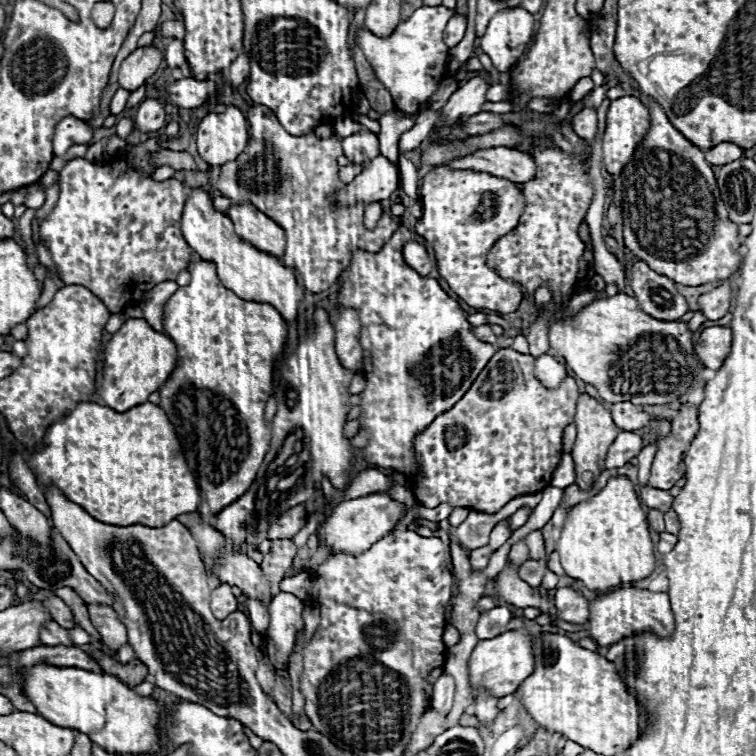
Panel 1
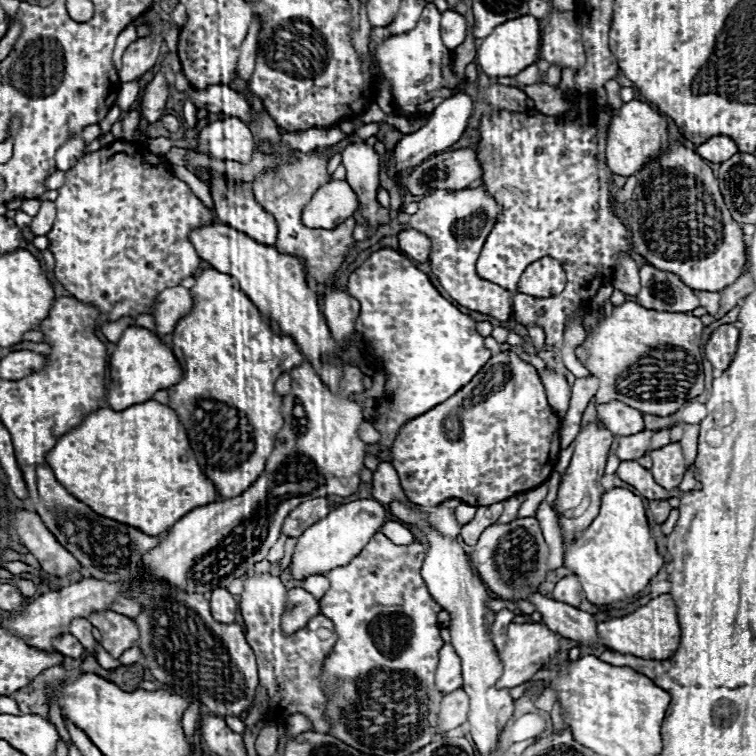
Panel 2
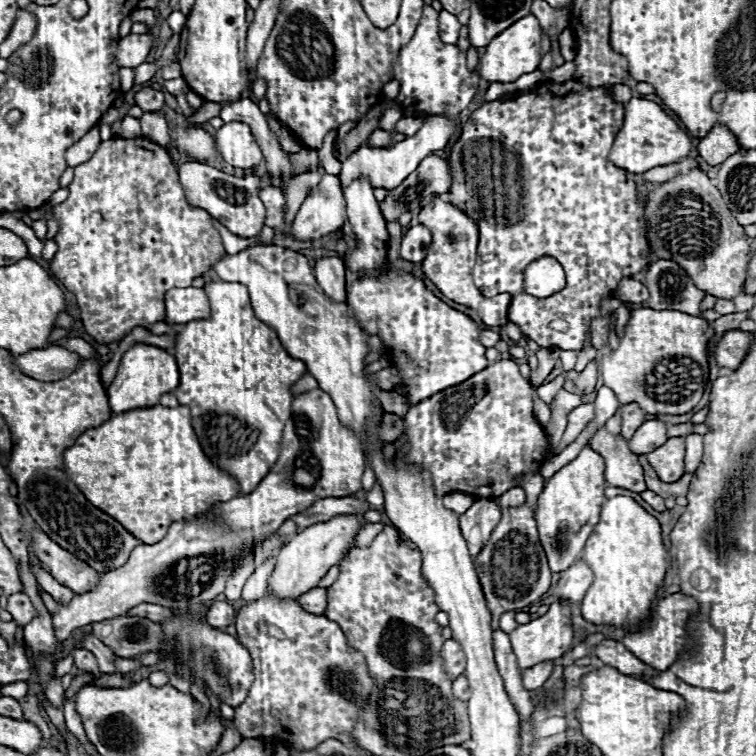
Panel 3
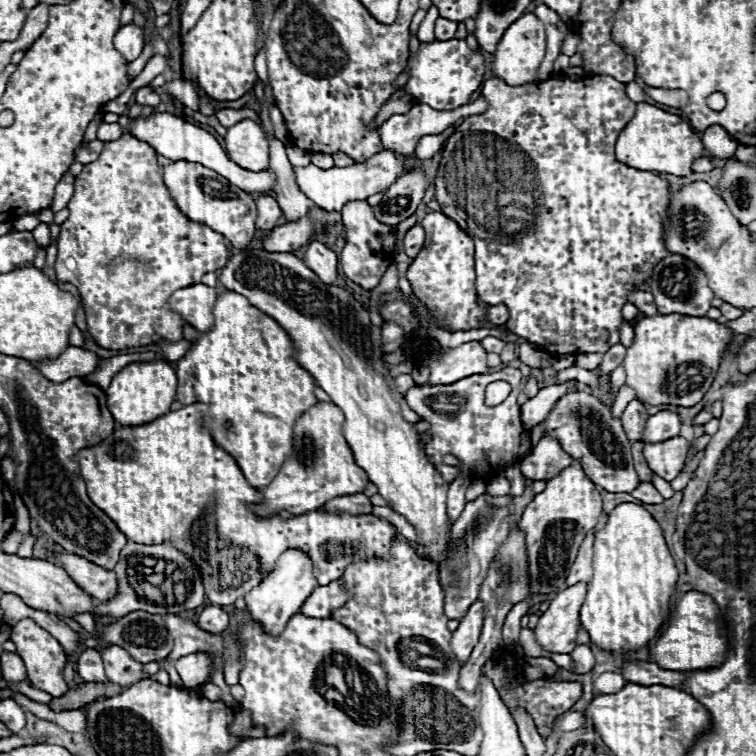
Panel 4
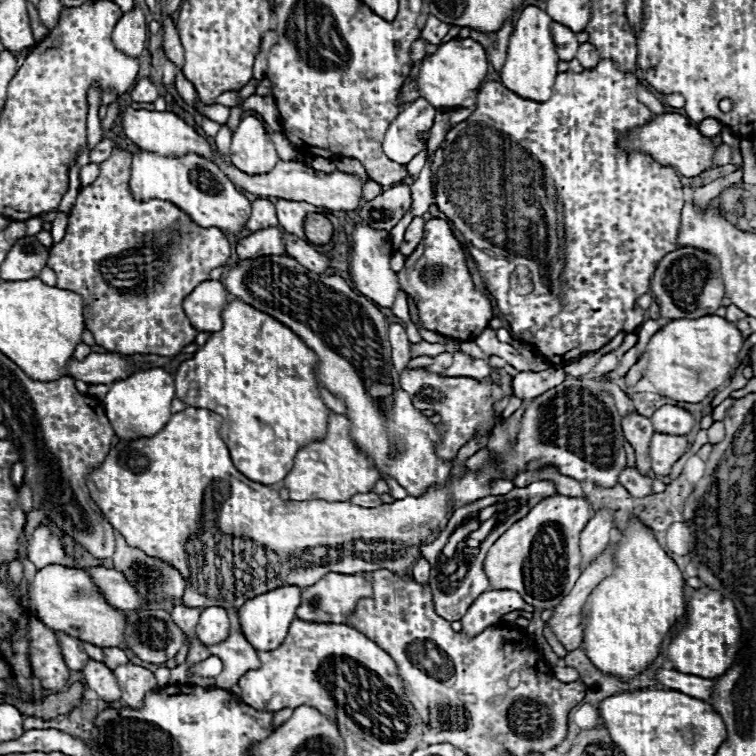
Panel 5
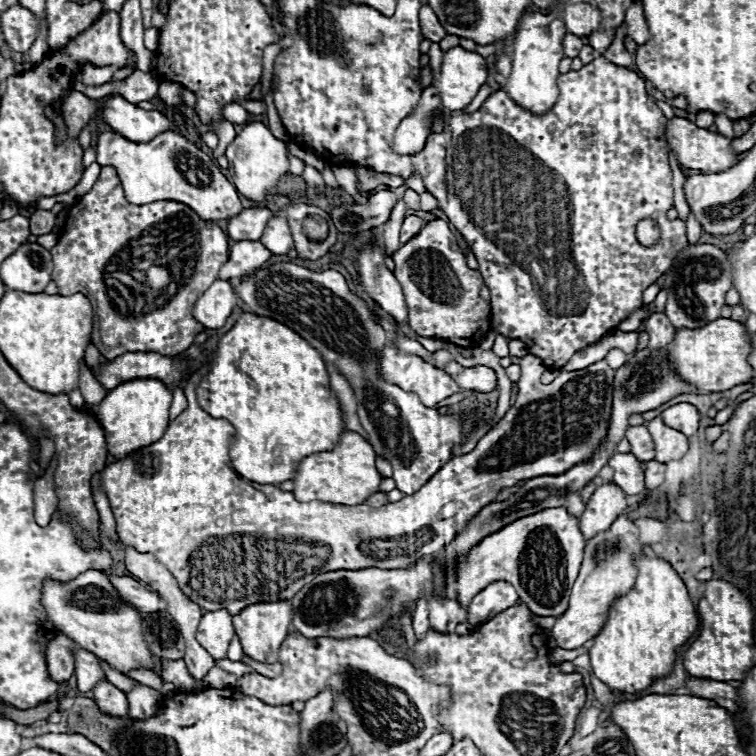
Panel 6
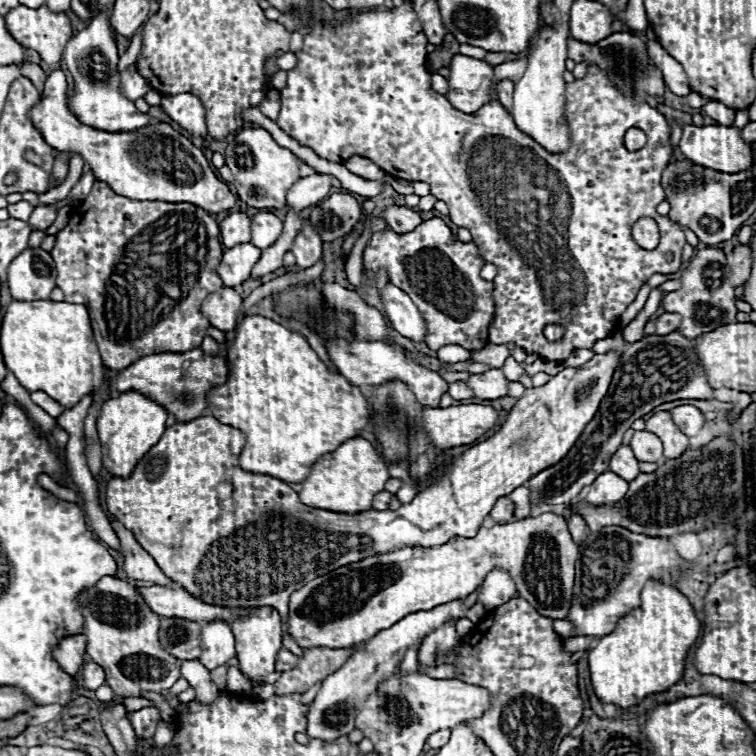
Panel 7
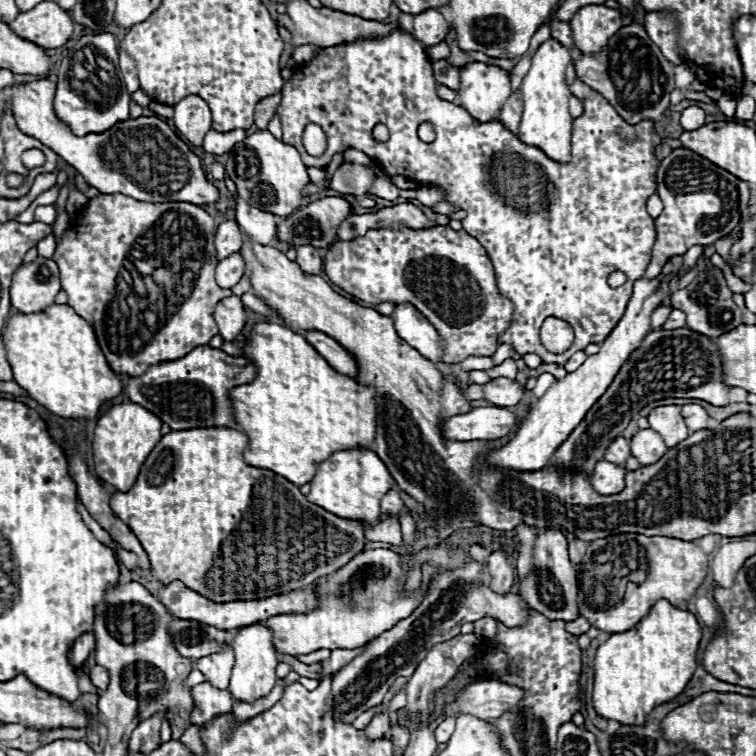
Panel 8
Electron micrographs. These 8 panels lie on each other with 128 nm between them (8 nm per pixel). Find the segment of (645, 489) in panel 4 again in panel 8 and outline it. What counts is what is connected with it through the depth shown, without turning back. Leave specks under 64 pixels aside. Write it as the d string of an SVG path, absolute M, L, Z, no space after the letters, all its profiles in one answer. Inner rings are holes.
M616 438L612 444L610 444L610 448L606 450L606 456L604 456L604 460L608 460L608 462L612 462L612 464L616 464L616 466L626 466L626 460L630 458L630 442L626 440L626 438Z

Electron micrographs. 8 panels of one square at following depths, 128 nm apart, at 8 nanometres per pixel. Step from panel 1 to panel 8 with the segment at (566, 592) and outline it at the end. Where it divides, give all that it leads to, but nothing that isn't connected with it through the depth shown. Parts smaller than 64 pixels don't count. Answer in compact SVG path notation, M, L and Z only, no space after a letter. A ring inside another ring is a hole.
M602 460L596 464L596 470L590 476L590 482L598 494L612 496L624 490L624 476L626 476L624 468Z

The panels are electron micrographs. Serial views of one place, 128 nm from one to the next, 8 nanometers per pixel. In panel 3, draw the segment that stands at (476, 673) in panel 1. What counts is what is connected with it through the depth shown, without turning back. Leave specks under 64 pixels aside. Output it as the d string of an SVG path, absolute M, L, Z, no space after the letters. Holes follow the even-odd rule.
M566 600L558 602L558 604L552 604L550 610L528 622L528 624L522 624L518 626L516 630L510 632L510 642L514 642L514 654L516 654L516 660L518 660L518 670L524 672L540 662L548 662L548 660L556 660L556 658L562 658L572 642L574 642L574 632L572 632L572 620L570 620L570 606Z

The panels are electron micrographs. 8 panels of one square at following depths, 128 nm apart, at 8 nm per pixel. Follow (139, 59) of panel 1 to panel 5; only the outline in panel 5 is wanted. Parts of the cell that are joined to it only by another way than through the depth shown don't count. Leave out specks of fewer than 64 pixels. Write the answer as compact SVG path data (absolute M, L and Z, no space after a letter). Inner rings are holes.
M134 8L132 12L124 14L112 32L114 46L130 58L138 58L142 54L142 50L146 48L146 40L148 24L140 8Z

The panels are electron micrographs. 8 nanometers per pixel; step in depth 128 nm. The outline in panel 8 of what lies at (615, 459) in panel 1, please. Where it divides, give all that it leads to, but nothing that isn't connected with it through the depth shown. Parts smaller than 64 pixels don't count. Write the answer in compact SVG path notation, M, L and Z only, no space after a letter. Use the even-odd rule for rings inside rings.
M686 404L686 406L682 406L682 416L684 416L684 422L686 422L686 426L688 426L690 432L704 430L706 424L708 424L708 414L698 404Z

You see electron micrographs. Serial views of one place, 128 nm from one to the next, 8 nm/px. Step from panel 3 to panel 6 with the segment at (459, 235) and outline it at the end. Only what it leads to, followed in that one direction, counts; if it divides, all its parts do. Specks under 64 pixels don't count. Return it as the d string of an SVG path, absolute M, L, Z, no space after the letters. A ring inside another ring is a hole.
M444 220L428 222L416 238L392 254L396 278L410 308L412 330L426 338L440 338L462 348L476 348L490 332L490 304L480 298L480 272L468 268L452 230Z

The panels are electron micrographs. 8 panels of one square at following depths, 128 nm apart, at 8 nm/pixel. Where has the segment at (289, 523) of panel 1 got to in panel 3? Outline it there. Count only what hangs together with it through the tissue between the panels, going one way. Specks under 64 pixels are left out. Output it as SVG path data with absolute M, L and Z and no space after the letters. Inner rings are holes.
M346 496L346 498L324 498L324 500L318 500L314 502L310 508L306 508L304 512L300 514L294 514L292 516L292 522L304 530L312 524L318 524L318 522L326 522L334 516L340 516L340 514L364 514L366 512L366 504L352 498L352 496Z

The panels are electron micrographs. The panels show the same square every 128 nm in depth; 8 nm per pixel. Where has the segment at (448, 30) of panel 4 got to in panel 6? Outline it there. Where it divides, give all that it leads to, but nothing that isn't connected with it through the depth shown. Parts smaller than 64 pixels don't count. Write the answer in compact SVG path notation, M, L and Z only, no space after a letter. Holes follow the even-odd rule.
M430 6L420 8L420 28L422 28L424 38L430 42L440 42L446 36L446 30L440 26L440 22Z

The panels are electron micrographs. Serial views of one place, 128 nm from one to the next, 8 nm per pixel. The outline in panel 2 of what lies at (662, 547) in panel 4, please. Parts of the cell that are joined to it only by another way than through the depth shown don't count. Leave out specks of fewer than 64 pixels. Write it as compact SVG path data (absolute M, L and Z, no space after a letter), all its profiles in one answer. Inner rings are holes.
M626 488L604 492L600 514L576 540L566 544L564 568L580 578L586 598L596 606L614 604L642 592L662 568L662 556L652 540L642 498Z

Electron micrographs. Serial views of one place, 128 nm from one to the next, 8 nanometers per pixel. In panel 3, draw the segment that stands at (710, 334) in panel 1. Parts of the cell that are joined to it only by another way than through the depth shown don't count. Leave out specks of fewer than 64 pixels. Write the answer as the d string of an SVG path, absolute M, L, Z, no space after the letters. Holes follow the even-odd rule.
M728 330L724 332L722 340L716 344L714 348L714 360L718 362L720 368L738 368L740 362L744 360L748 348L752 342L752 334L750 332L742 332L742 330Z

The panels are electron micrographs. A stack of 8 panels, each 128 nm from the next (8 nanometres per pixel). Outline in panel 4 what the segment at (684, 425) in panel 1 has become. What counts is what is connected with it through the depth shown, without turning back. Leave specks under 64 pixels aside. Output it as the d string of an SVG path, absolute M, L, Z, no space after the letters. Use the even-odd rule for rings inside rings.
M674 436L664 442L658 442L658 444L646 444L644 458L646 458L648 466L654 470L654 474L658 474L660 478L670 482L682 472L686 454L688 454L688 446L690 446L690 442L686 438Z

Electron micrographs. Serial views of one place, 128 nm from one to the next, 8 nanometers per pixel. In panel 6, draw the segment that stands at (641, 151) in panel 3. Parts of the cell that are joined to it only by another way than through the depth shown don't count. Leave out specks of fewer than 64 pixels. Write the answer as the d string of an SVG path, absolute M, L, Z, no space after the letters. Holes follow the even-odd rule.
M670 118L668 124L666 124L666 130L664 130L664 138L668 142L668 150L676 154L676 160L682 168L688 168L688 170L702 170L702 172L724 172L728 168L732 168L736 164L736 154L732 154L732 148L730 148L730 140L716 134L716 132L710 132L710 130L704 130L704 128L698 128L696 124L692 124L690 120L686 118Z

